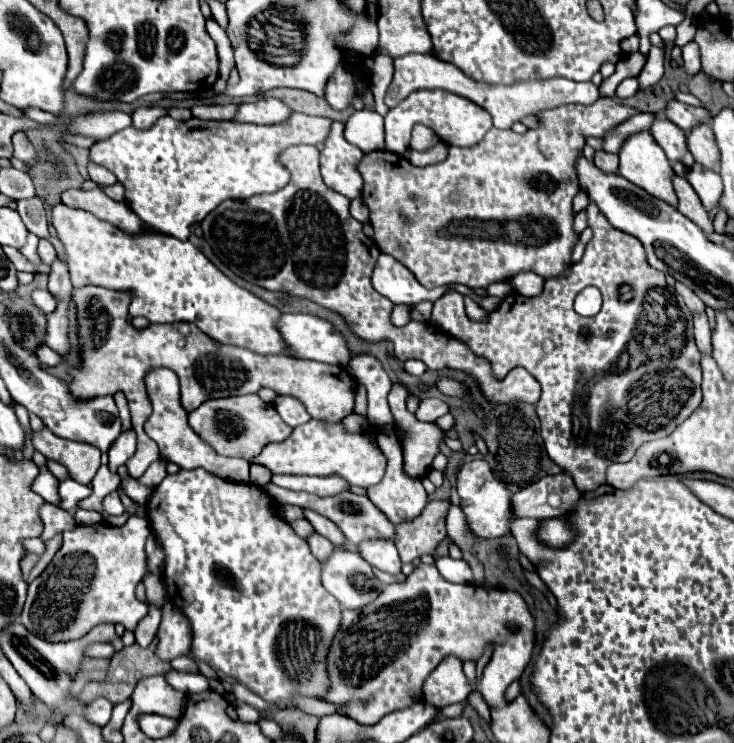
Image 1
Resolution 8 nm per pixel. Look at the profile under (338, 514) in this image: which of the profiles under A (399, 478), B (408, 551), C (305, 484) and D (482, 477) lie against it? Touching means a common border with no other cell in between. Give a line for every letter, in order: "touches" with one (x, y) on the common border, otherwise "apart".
A: touches (380, 510)
B: touches (395, 532)
C: touches (307, 491)
D: apart

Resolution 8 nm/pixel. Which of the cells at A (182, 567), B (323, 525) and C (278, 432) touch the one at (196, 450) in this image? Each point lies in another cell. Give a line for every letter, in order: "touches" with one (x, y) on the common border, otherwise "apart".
A: touches (214, 474)
B: apart
C: touches (210, 446)

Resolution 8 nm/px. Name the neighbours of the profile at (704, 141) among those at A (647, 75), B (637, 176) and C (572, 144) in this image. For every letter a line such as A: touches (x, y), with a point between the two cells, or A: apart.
A: apart
B: apart
C: apart

